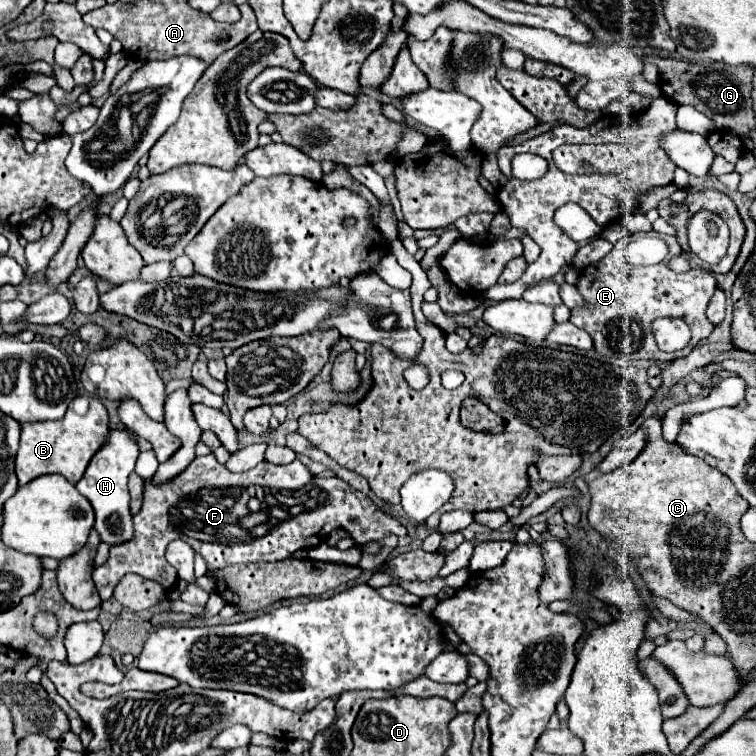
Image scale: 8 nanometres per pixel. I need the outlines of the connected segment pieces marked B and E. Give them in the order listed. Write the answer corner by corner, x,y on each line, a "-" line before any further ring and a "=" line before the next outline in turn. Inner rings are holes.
78,395
60,421
48,423
24,423
20,425
20,449
16,453
16,477
20,485
46,475
60,473
70,483
78,483
92,455
100,449
104,433
108,433
108,413
100,399
92,395
=
664,235
664,239
670,247
670,253
658,265
630,265
622,255
624,241
620,241
618,247
614,245
614,249
604,259
580,271
576,289
584,297
584,305
570,311
570,323
584,329
592,337
596,353
604,357
632,355
634,359
674,361
688,355
698,345
698,341
712,333
714,325
706,317
706,307
716,289
714,277
702,269
674,273
668,263
672,257
682,255
682,249
674,235
-
660,317
678,317
690,327
692,339
684,349
672,353
658,349
658,343
652,333
652,323

